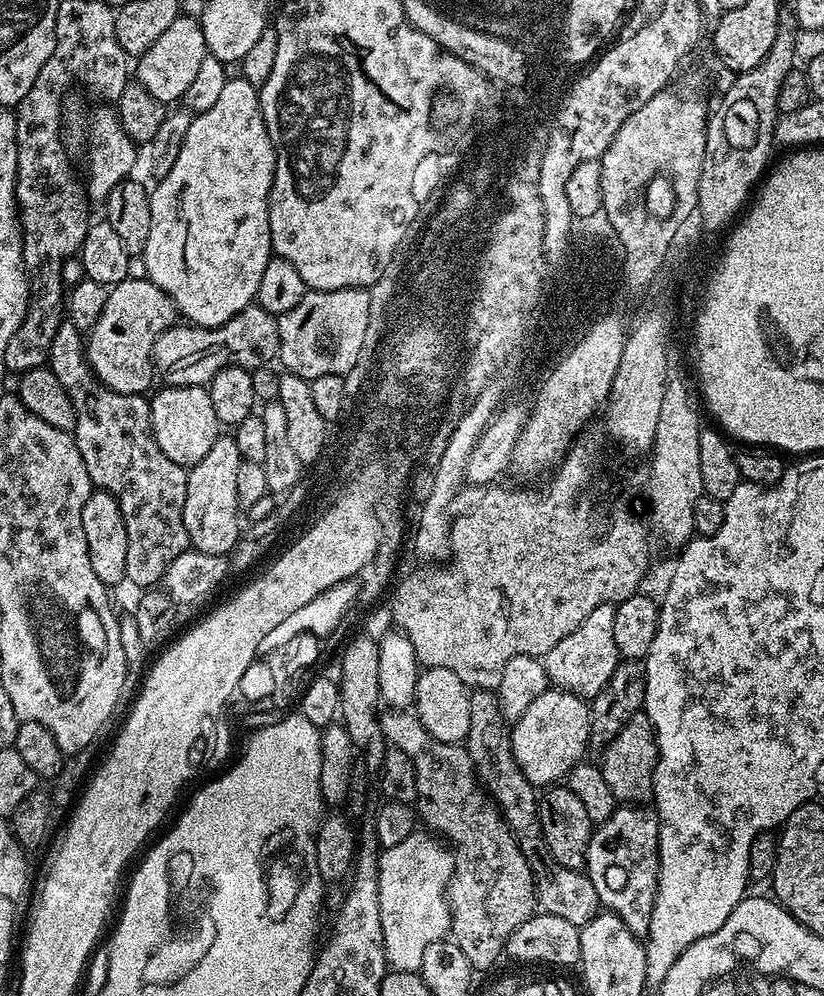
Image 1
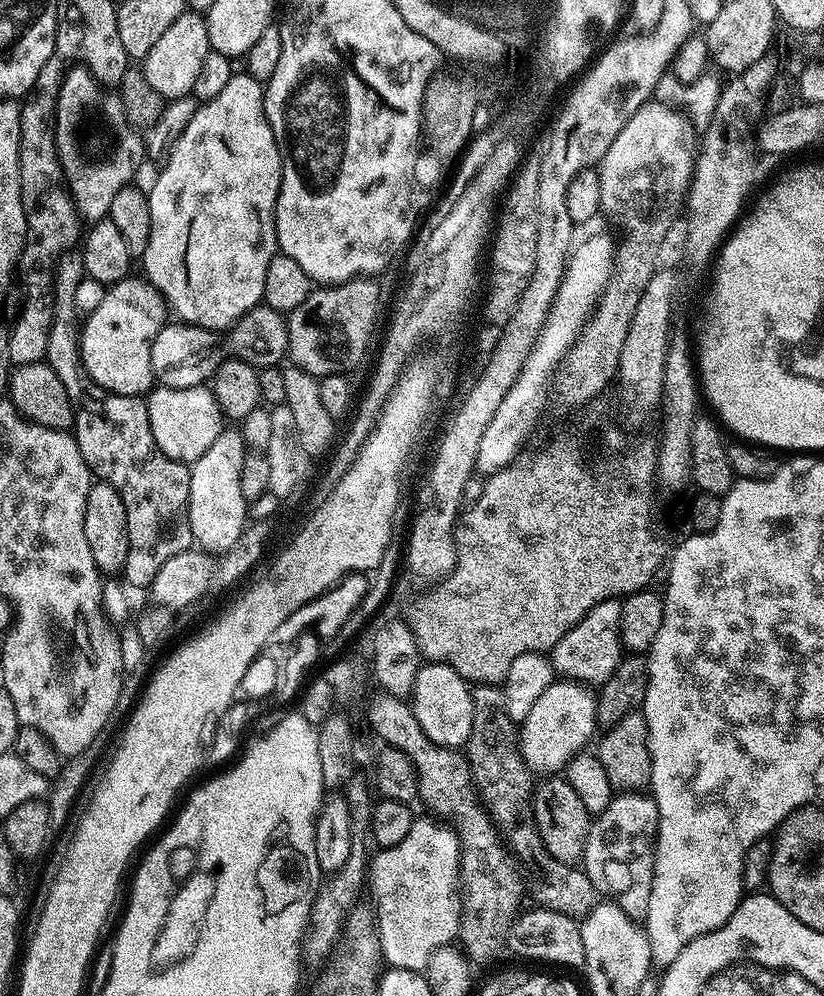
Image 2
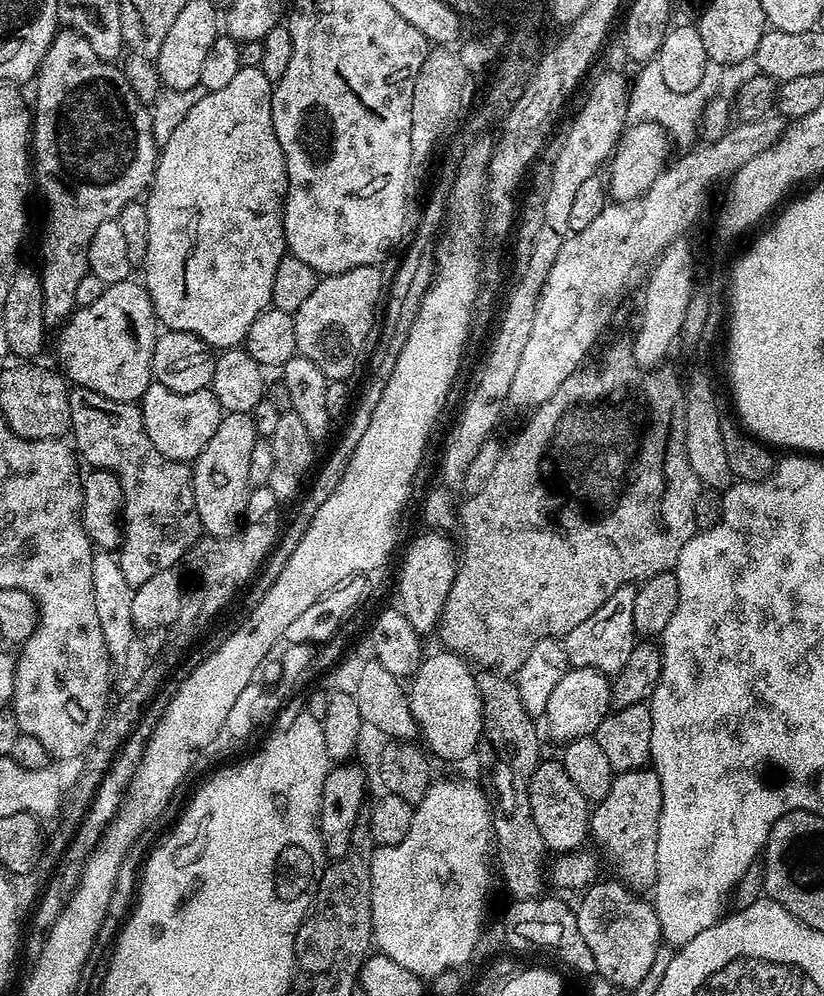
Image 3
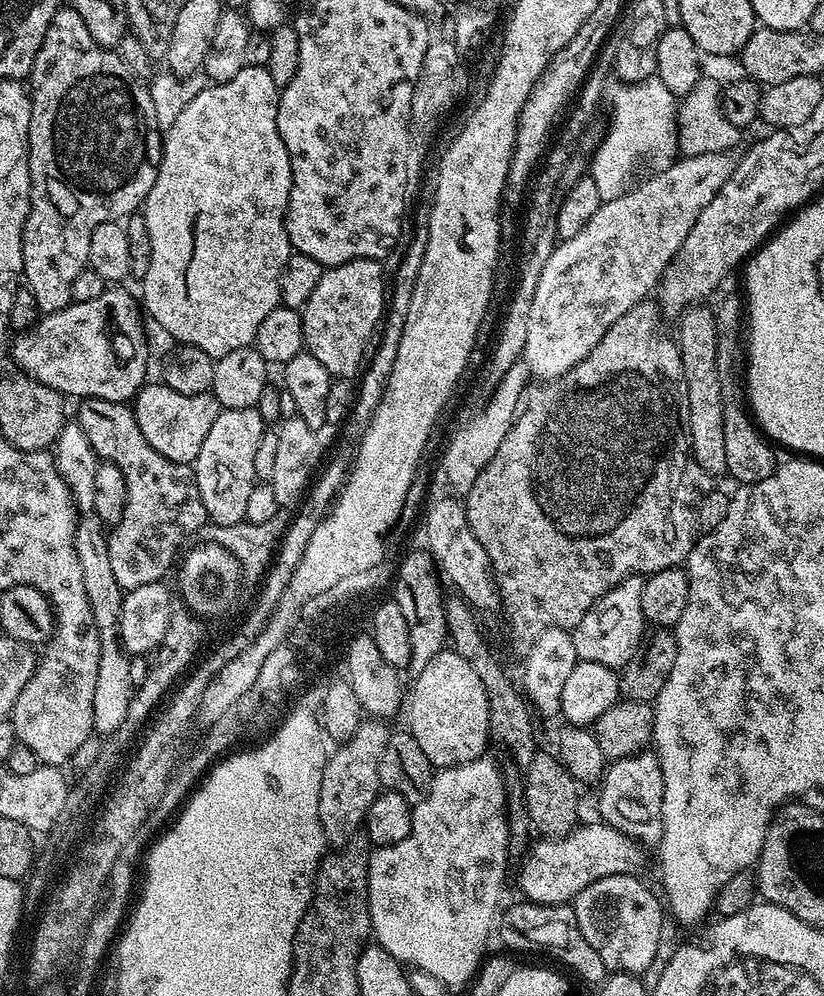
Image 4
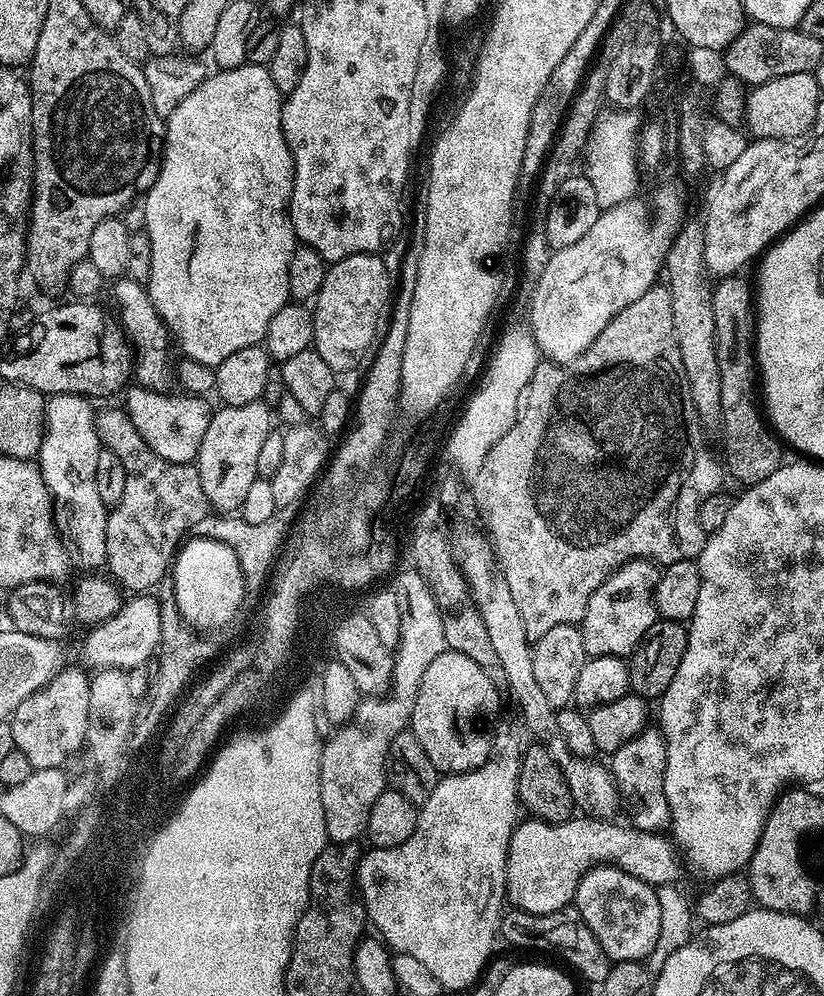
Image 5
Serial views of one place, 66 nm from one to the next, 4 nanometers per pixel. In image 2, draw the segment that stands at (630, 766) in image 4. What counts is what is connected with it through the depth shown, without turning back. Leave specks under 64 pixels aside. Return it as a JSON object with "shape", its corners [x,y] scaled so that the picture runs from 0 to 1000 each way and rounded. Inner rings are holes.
{"shape":[[[757,793],[744,798],[740,809],[722,816],[711,841],[706,870],[729,901],[744,905],[757,892],[767,890],[772,882],[779,882],[779,888],[791,886],[797,833],[796,802],[777,793]]]}

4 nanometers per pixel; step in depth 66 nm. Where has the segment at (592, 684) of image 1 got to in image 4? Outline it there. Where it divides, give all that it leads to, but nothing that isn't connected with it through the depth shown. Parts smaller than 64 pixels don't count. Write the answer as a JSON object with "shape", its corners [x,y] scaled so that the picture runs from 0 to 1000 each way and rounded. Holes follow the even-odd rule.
{"shape":[[[773,576],[762,578],[750,588],[745,588],[725,604],[715,614],[701,624],[699,631],[693,632],[697,641],[697,653],[700,663],[726,665],[737,671],[749,673],[765,665],[769,653],[774,653],[774,645],[784,634],[784,623],[779,616],[779,588],[783,579]]]}

